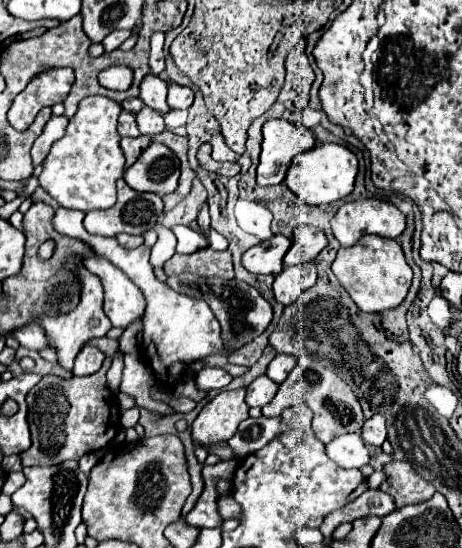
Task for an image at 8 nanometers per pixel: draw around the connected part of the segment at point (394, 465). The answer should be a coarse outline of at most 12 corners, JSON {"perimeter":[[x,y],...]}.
{"perimeter":[[391,461],[368,477],[395,507],[427,501],[435,487],[405,461]]}

